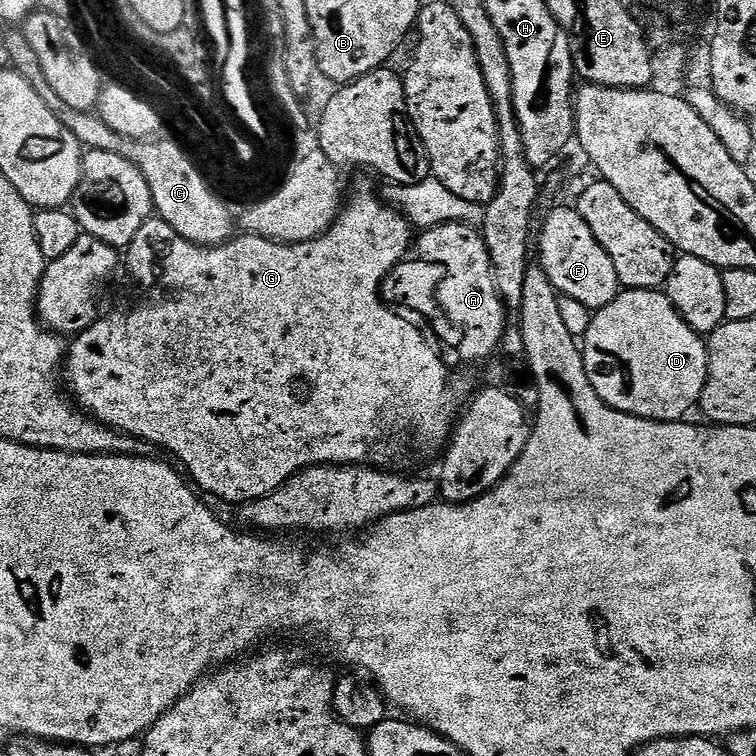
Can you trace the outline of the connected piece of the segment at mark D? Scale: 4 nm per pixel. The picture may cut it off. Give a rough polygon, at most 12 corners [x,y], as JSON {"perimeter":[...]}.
{"perimeter":[[667,291],[592,313],[582,351],[614,410],[680,422],[708,346]]}

